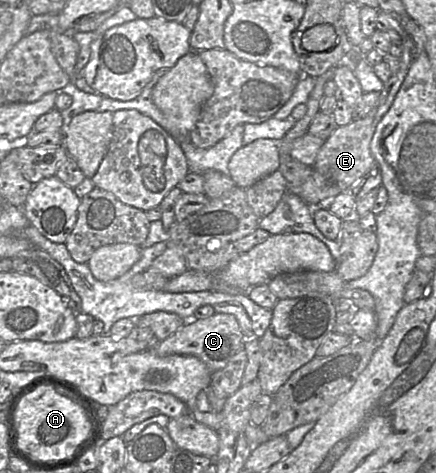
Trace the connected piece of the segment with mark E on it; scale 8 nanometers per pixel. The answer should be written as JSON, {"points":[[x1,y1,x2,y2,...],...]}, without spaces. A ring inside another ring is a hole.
{"points":[[408,36,402,41,403,51,400,57,400,68,395,75,384,83,384,88,380,92,379,100,375,107,364,118,355,118,345,126,336,127,331,135,326,139,320,148,315,163,314,170,328,178,336,184,341,191,349,191,355,182,364,177,372,166,377,163,372,155,370,145,378,123,388,112,393,101,409,71,414,58,412,57,412,44]]}

